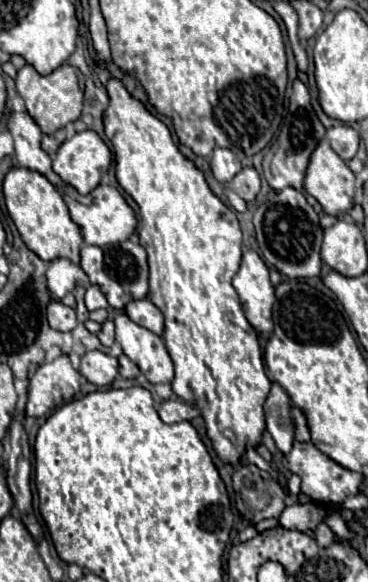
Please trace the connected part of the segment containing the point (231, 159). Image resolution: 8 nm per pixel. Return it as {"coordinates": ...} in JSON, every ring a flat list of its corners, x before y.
{"coordinates":[[222,147,214,149,210,167,212,167,212,173,214,173,216,181,220,181,220,183,232,181,232,177,242,169,238,157,230,149,222,149]]}

